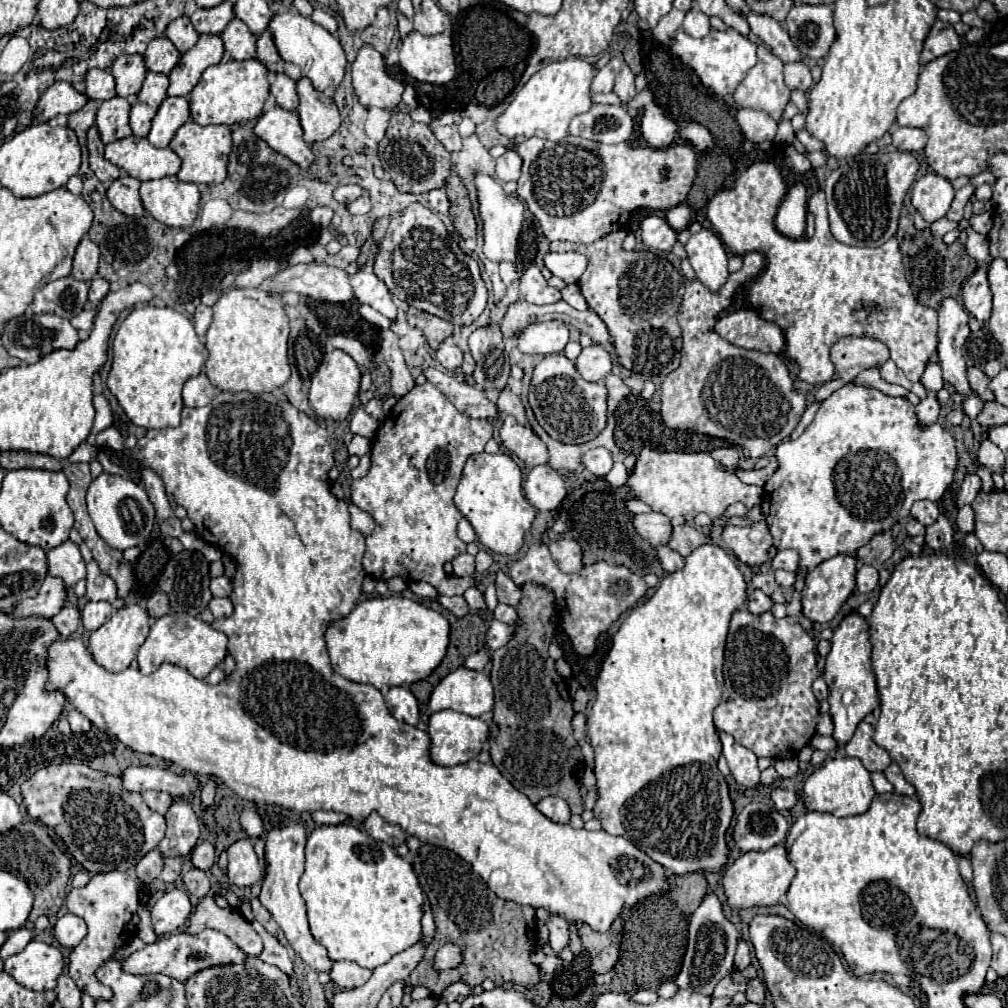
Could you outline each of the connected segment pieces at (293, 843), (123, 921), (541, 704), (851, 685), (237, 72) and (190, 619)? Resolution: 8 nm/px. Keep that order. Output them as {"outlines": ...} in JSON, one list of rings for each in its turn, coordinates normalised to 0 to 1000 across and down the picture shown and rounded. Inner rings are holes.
{"outlines":[[[[289,817],[283,821],[273,821],[265,827],[265,839],[263,839],[263,871],[261,871],[261,881],[257,887],[259,897],[271,907],[273,915],[277,917],[277,921],[283,925],[283,931],[287,933],[287,937],[291,938],[291,942],[314,964],[326,964],[330,958],[330,952],[324,948],[322,938],[318,938],[311,927],[307,925],[307,917],[305,917],[305,905],[303,905],[303,893],[297,887],[295,875],[301,867],[301,855],[303,855],[303,833],[305,827],[301,823],[299,817]]],[[[124,865],[94,867],[86,879],[72,881],[66,887],[66,903],[80,909],[88,919],[86,929],[68,946],[68,968],[92,992],[112,990],[112,984],[104,976],[96,974],[94,966],[104,954],[112,950],[112,944],[116,940],[128,937],[134,931],[138,917],[136,901],[138,901],[138,879],[134,871],[126,869]]],[[[523,577],[519,579],[519,593],[513,601],[515,613],[519,613],[519,621],[511,621],[509,633],[495,645],[489,647],[487,655],[487,675],[491,681],[491,700],[489,700],[489,718],[485,726],[485,740],[487,740],[487,754],[497,764],[497,768],[513,782],[517,784],[529,798],[533,798],[541,790],[557,790],[566,800],[568,808],[578,806],[578,794],[576,794],[576,770],[578,760],[572,760],[578,756],[576,742],[572,734],[568,732],[568,700],[566,690],[563,685],[561,675],[551,667],[551,659],[547,651],[543,649],[543,643],[549,633],[551,621],[547,619],[551,607],[551,593],[549,587],[537,579]]],[[[844,607],[836,613],[832,623],[828,625],[824,633],[824,647],[820,649],[820,659],[816,673],[822,681],[822,698],[824,698],[824,710],[828,718],[826,732],[832,740],[838,740],[842,732],[846,730],[850,718],[866,706],[866,702],[872,700],[872,688],[868,671],[864,665],[864,637],[862,637],[862,619],[860,613],[856,613],[850,607]]],[[[255,58],[243,60],[243,62],[217,62],[213,65],[207,65],[191,91],[188,93],[189,101],[189,117],[195,123],[233,123],[233,121],[245,121],[255,117],[261,111],[261,103],[267,95],[267,79],[265,79],[265,67],[255,62]]],[[[168,607],[150,619],[148,631],[144,633],[144,637],[136,647],[138,665],[142,669],[152,669],[162,657],[168,657],[188,665],[193,673],[203,673],[223,653],[225,649],[223,641],[225,641],[225,631],[221,627],[211,625],[207,619],[203,619],[193,611]]]]}

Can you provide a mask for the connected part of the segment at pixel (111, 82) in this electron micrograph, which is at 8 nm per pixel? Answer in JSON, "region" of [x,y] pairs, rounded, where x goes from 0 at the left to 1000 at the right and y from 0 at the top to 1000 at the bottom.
{"region":[[[88,69],[84,75],[84,81],[86,81],[84,93],[90,99],[102,101],[114,95],[114,77],[108,69]]]}

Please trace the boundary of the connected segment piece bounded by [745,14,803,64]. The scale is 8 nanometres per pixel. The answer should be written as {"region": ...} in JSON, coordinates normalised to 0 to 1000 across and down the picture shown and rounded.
{"region":[[[741,14],[739,16],[743,26],[745,26],[745,32],[749,32],[759,46],[765,48],[765,52],[775,58],[779,63],[781,62],[795,62],[795,52],[787,46],[781,30],[777,30],[777,26],[763,18],[763,16],[755,16],[755,14]]]}

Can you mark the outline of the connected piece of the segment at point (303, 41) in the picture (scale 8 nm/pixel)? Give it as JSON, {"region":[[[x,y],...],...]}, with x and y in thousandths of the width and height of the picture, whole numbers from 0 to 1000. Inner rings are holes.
{"region":[[[287,10],[281,14],[273,14],[267,28],[271,32],[271,40],[277,50],[277,56],[283,62],[291,62],[299,69],[303,69],[303,75],[311,81],[311,85],[314,89],[326,91],[338,83],[338,79],[342,75],[342,65],[344,65],[342,52],[340,52],[336,40],[330,34],[326,34],[320,26],[313,24],[309,18],[299,16],[293,10]]]}

